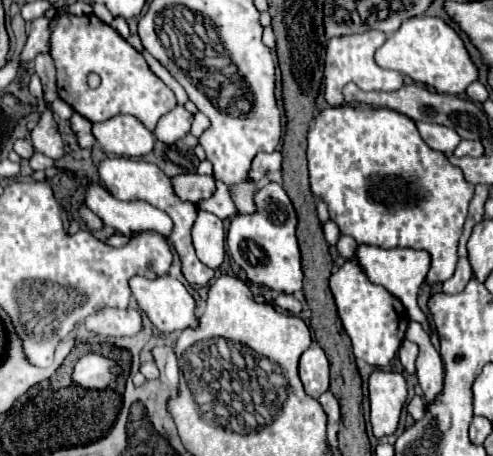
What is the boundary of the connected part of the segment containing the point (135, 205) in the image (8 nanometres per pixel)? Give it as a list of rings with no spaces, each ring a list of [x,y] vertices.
[[[90,184],[86,192],[86,206],[106,224],[118,230],[124,236],[136,236],[142,232],[158,232],[162,236],[170,236],[174,222],[170,216],[148,202],[122,202],[116,200],[106,188],[98,184]]]

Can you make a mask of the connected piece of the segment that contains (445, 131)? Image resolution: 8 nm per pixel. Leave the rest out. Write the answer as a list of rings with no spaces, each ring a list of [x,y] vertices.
[[[416,122],[416,128],[420,132],[420,136],[424,138],[424,142],[434,148],[440,150],[444,154],[450,154],[452,148],[458,146],[458,142],[462,140],[454,130],[440,126],[440,124],[428,124],[428,122]]]

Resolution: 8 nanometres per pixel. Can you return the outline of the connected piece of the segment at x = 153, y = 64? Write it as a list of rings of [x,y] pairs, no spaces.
[[[146,50],[141,51],[141,54],[144,56],[148,66],[176,94],[176,100],[178,100],[178,104],[180,106],[184,106],[186,104],[186,100],[188,100],[188,96],[186,96],[186,92],[184,92],[184,88],[177,82],[177,80],[156,60],[149,52]]]

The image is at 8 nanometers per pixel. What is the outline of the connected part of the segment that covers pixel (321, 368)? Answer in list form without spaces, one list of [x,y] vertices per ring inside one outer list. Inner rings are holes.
[[[312,342],[300,358],[300,380],[304,382],[306,394],[312,398],[318,398],[328,390],[328,358],[316,342]]]

